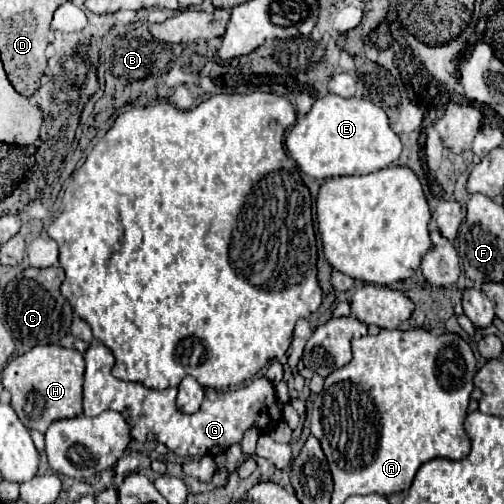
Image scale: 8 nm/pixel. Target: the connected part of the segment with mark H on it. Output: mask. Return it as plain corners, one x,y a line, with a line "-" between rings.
37,345
21,357
15,357
3,369
3,387
11,393
11,407
27,429
45,433
53,421
79,417
81,407
81,385
83,385
85,361
75,349
59,345

